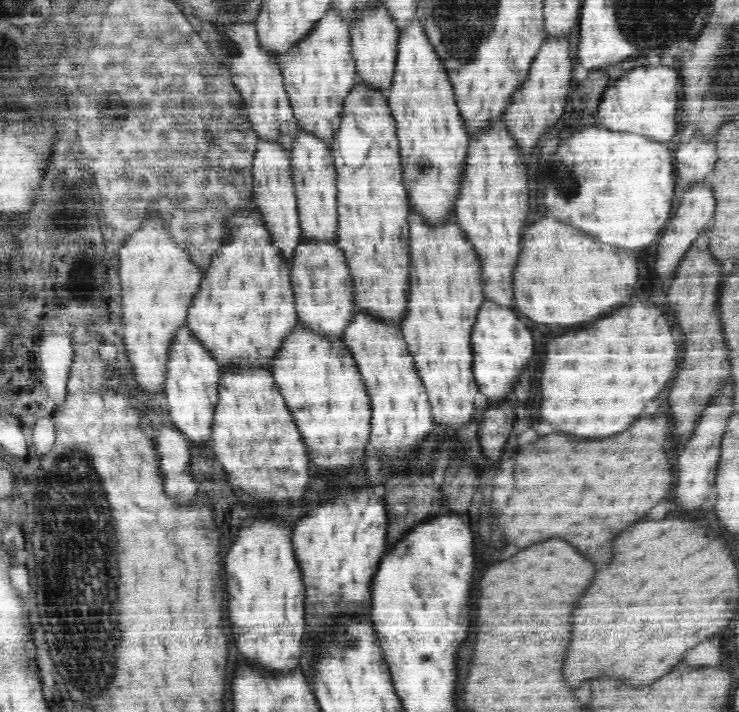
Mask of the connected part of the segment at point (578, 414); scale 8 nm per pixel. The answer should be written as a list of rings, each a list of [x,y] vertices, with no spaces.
[[[636,302],[630,308],[624,308],[624,310],[612,314],[608,318],[602,318],[602,320],[594,322],[586,330],[562,334],[562,336],[558,336],[558,338],[554,338],[552,342],[546,344],[546,360],[544,360],[542,376],[540,376],[540,396],[542,396],[542,402],[540,402],[540,408],[538,408],[538,416],[540,416],[542,422],[546,422],[550,426],[556,426],[560,432],[576,434],[578,438],[604,438],[604,436],[612,436],[616,432],[626,430],[632,422],[638,420],[638,416],[642,414],[646,402],[650,402],[652,398],[656,398],[664,390],[664,386],[672,378],[676,366],[678,366],[678,346],[676,346],[676,340],[674,340],[674,334],[672,334],[672,324],[668,322],[666,314],[662,314],[662,310],[656,308],[656,305],[650,306],[650,304]]]

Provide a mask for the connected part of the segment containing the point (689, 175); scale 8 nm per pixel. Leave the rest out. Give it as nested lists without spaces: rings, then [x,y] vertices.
[[[686,140],[688,144],[676,150],[676,176],[678,176],[678,186],[686,190],[692,182],[702,182],[706,180],[716,162],[716,150],[714,142],[704,142],[704,140]]]

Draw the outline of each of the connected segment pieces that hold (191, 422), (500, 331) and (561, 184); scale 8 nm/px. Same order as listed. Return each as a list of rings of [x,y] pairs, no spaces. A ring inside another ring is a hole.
[[[183,324],[175,332],[166,363],[164,394],[166,408],[170,412],[170,423],[183,436],[190,438],[196,449],[208,446],[214,430],[214,411],[218,402],[218,381],[220,381],[220,364],[210,356],[190,330]]]
[[[484,299],[471,334],[473,375],[479,391],[487,398],[510,398],[514,385],[520,380],[528,360],[534,354],[534,340],[526,324],[520,321],[514,308],[506,308]]]
[[[586,126],[582,130],[576,130],[564,140],[558,138],[554,152],[544,150],[548,148],[546,142],[554,142],[554,138],[546,134],[546,138],[542,138],[542,142],[537,142],[533,153],[530,153],[526,164],[528,180],[530,178],[548,180],[540,184],[542,196],[544,196],[542,202],[560,222],[580,228],[582,232],[590,236],[598,236],[600,242],[608,242],[608,244],[628,248],[628,250],[644,248],[660,236],[660,230],[670,220],[670,208],[672,208],[674,184],[676,184],[674,166],[672,166],[672,150],[666,144],[652,142],[646,136],[612,132],[612,130],[596,128],[596,126]],[[554,192],[558,192],[564,198],[566,206],[554,206]]]

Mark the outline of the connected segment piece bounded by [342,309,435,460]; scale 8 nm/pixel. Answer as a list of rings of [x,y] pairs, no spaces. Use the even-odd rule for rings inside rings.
[[[356,309],[342,340],[356,361],[371,400],[370,444],[380,456],[408,460],[414,454],[414,446],[422,442],[422,436],[435,427],[426,387],[415,369],[401,325],[384,324]]]

